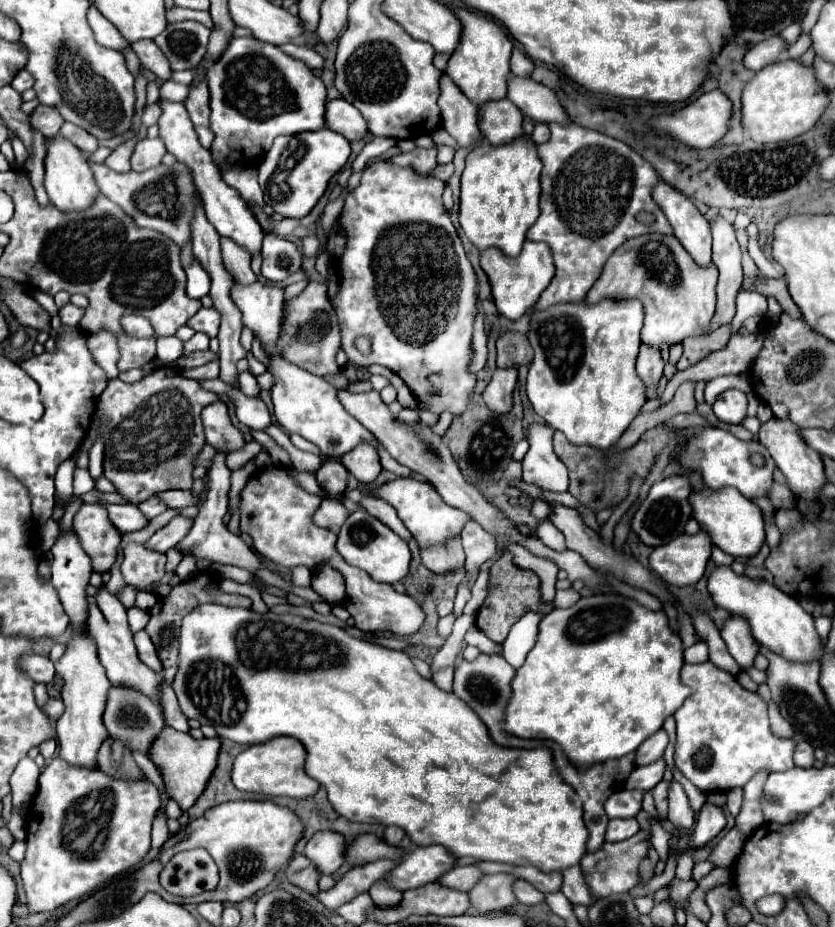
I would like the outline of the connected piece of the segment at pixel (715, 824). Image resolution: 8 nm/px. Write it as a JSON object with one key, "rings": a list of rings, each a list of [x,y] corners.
{"rings":[[[704,803],[700,813],[696,815],[696,827],[694,827],[694,847],[706,845],[710,839],[714,839],[726,825],[726,817],[722,807]]]}

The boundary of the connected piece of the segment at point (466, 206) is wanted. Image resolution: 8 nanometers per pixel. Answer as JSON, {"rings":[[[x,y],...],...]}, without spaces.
{"rings":[[[520,137],[508,145],[480,145],[466,157],[466,167],[460,183],[458,221],[468,241],[478,251],[496,247],[506,257],[516,257],[526,239],[526,231],[540,215],[540,169],[536,143],[530,137]]]}

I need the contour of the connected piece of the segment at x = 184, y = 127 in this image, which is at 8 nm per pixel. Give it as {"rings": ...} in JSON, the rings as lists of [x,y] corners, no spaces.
{"rings":[[[160,101],[160,107],[164,111],[164,115],[160,117],[158,121],[158,127],[160,127],[160,139],[164,141],[166,149],[182,163],[186,163],[190,169],[192,169],[192,177],[194,177],[194,183],[202,195],[202,201],[204,201],[204,211],[206,211],[206,217],[208,221],[214,225],[214,229],[224,235],[224,237],[230,237],[232,241],[236,241],[238,245],[246,247],[252,255],[254,253],[260,253],[260,247],[262,247],[262,237],[264,237],[264,231],[256,219],[256,215],[252,213],[252,209],[248,209],[248,203],[242,199],[242,195],[226,185],[222,181],[222,175],[220,171],[216,171],[216,165],[212,165],[212,155],[208,149],[204,149],[200,143],[198,143],[198,137],[196,137],[196,131],[192,127],[192,121],[188,117],[188,111],[182,103],[170,103],[170,101]]]}

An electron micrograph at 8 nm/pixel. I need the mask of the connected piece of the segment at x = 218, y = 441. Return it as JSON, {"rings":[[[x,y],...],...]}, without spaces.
{"rings":[[[214,401],[202,409],[202,425],[206,443],[212,447],[224,447],[226,453],[232,453],[244,445],[242,433],[232,425],[228,405],[222,401]]]}

